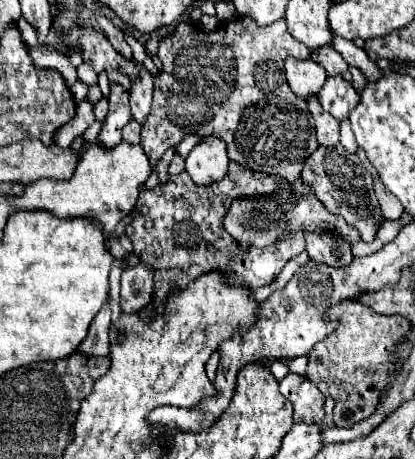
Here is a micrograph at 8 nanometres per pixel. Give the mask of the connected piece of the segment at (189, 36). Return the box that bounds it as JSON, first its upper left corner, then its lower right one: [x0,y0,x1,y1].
[140,16,318,184]

